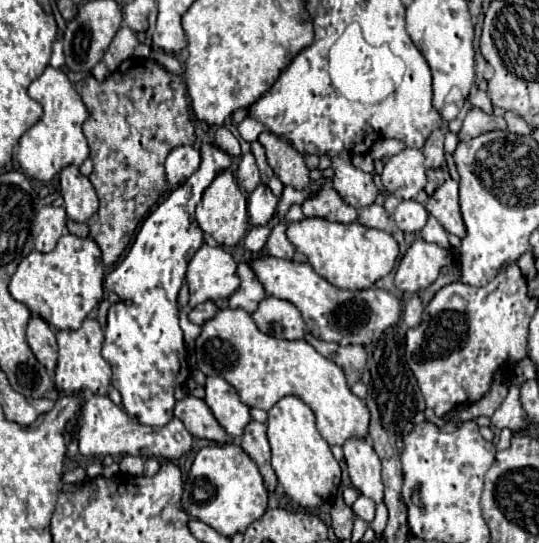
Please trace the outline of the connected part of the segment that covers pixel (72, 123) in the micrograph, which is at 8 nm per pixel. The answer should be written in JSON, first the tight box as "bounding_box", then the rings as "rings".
{"bounding_box":[17,66,89,182],"rings":[[[47,66],[43,74],[29,84],[29,96],[43,106],[43,116],[21,136],[17,160],[25,174],[29,174],[35,180],[47,182],[55,174],[59,174],[63,166],[79,166],[89,156],[89,146],[81,132],[81,126],[87,120],[89,110],[83,104],[75,86],[69,82],[67,74],[61,68],[53,66]]]}

